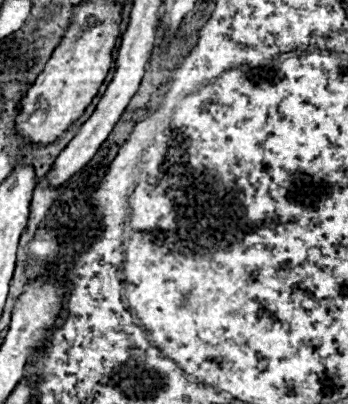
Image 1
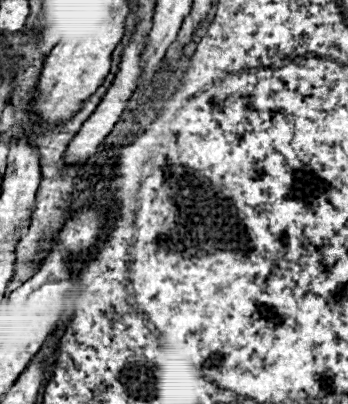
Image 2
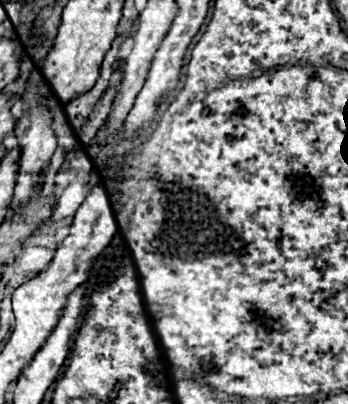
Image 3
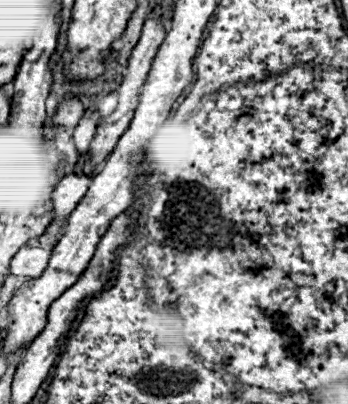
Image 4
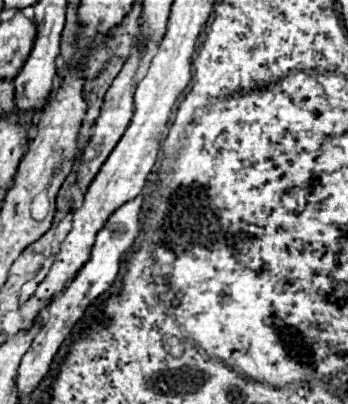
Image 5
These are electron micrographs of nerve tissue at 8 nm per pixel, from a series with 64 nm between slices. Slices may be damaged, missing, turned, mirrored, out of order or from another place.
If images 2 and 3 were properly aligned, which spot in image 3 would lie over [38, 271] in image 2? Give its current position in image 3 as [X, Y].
[45, 268]

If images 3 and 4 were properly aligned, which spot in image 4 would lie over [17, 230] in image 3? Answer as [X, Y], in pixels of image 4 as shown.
[10, 233]

